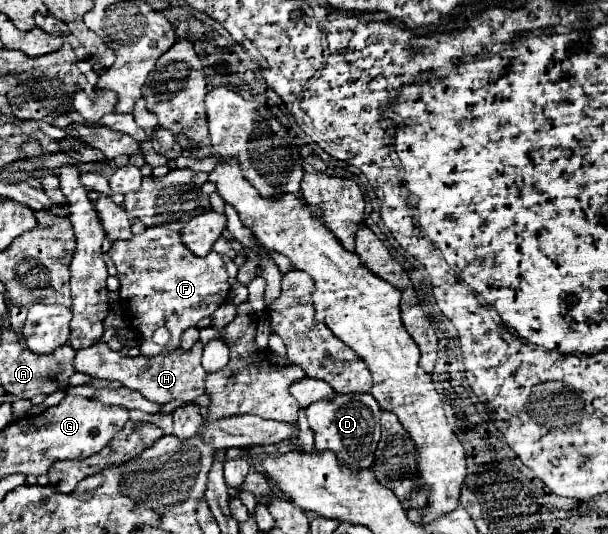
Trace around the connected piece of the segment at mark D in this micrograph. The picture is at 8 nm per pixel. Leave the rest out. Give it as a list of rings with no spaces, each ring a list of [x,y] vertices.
[[[338,394],[332,400],[318,400],[306,408],[308,424],[314,432],[316,450],[332,450],[338,460],[352,470],[370,468],[374,452],[380,440],[380,414],[382,408],[376,404],[372,394]]]

